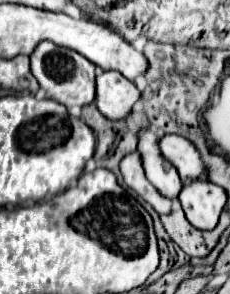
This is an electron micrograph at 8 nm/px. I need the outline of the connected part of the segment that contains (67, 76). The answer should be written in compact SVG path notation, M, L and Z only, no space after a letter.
M41 42L31 54L31 72L49 100L57 100L65 106L87 106L95 100L95 64L69 48Z

